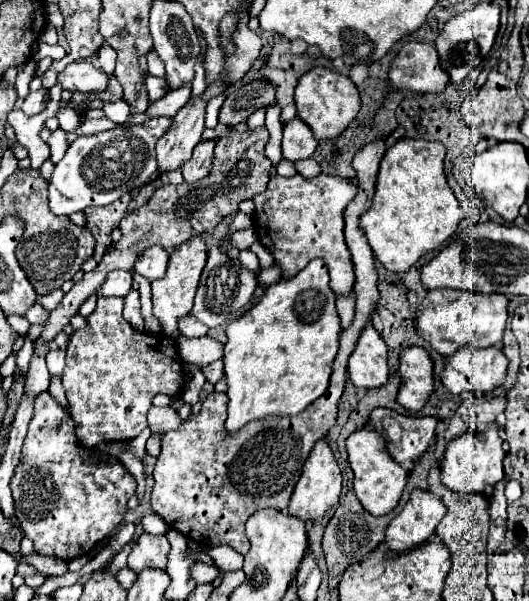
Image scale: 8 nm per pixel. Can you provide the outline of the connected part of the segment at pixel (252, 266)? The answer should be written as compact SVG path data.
M244 250L240 252L240 262L246 270L250 272L258 272L260 270L260 262L258 262L258 256L252 252L252 250Z

